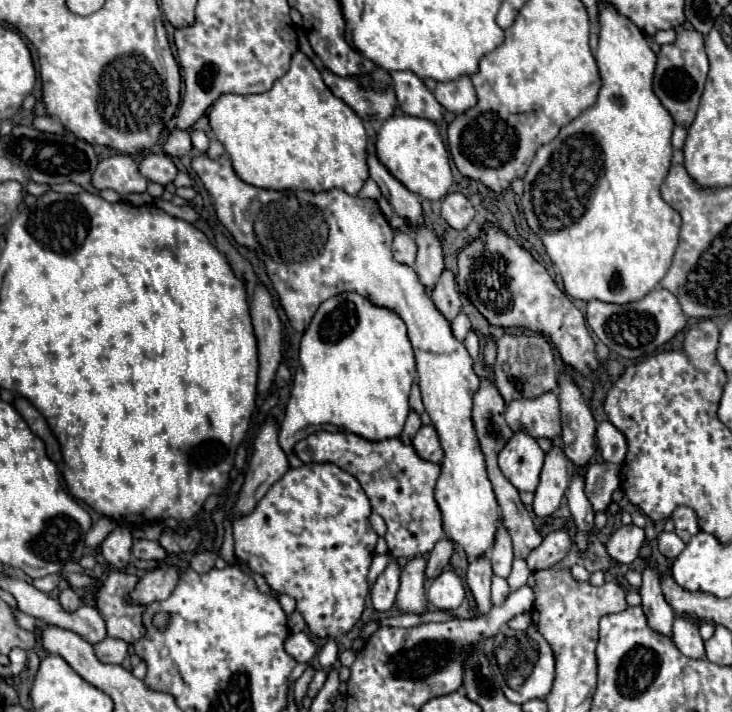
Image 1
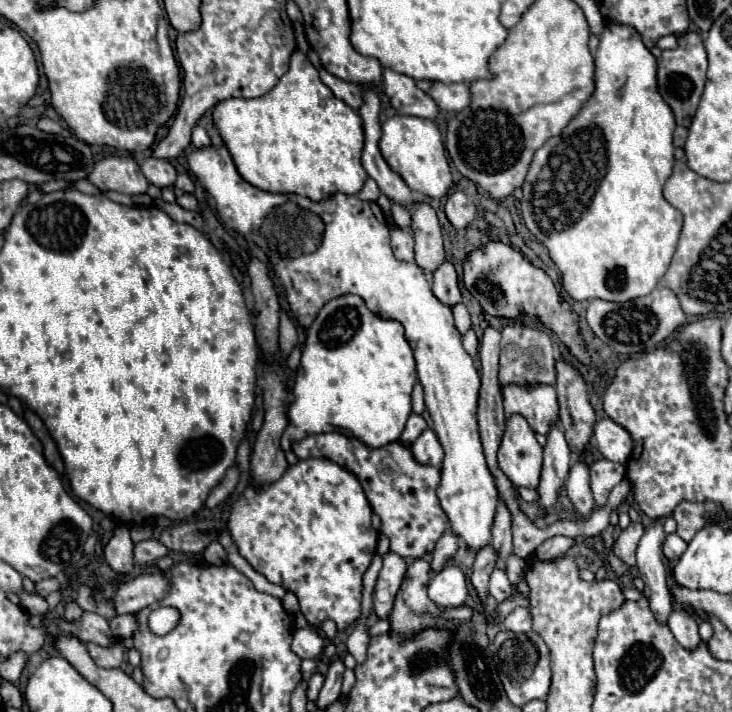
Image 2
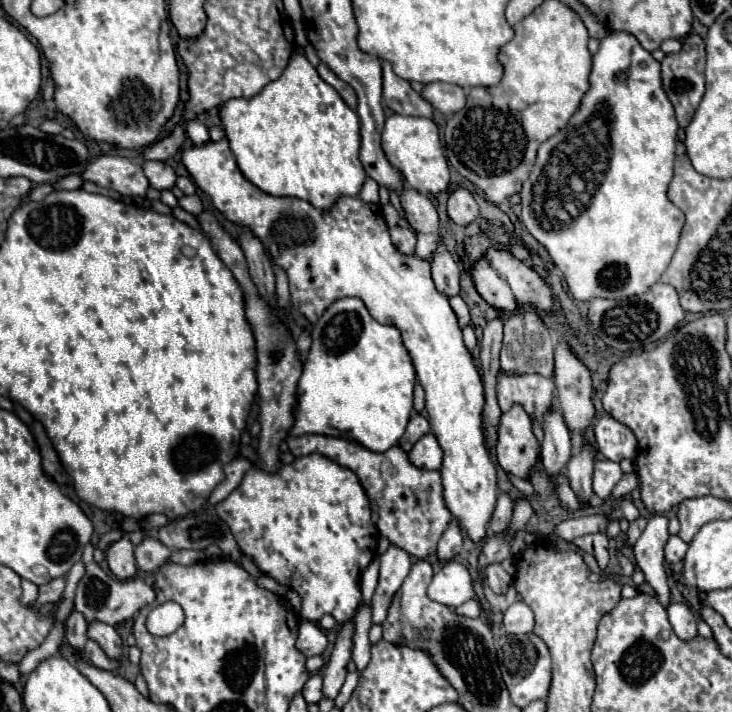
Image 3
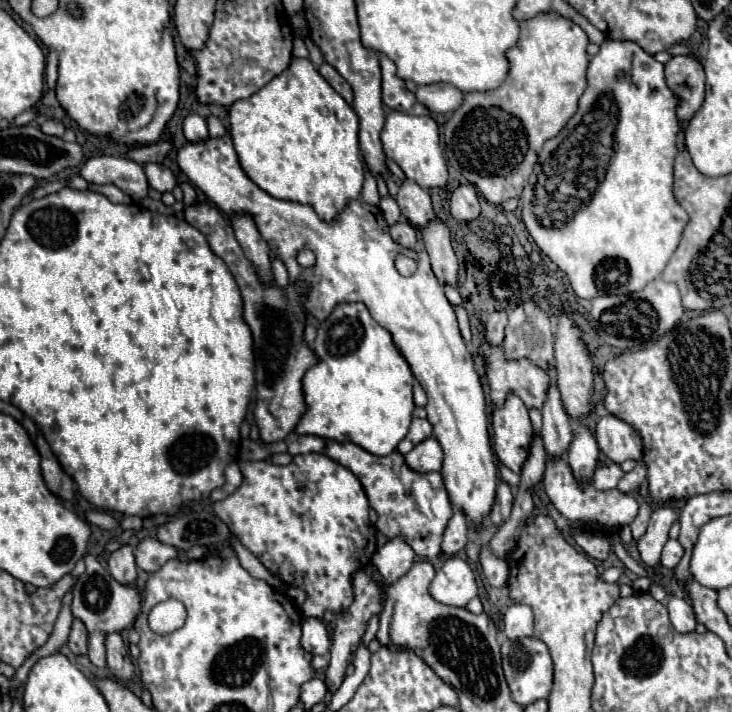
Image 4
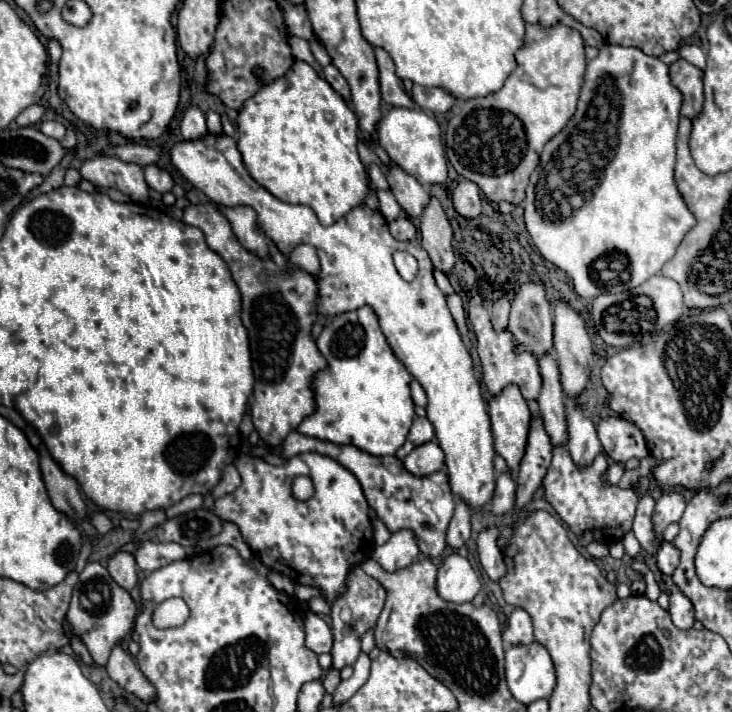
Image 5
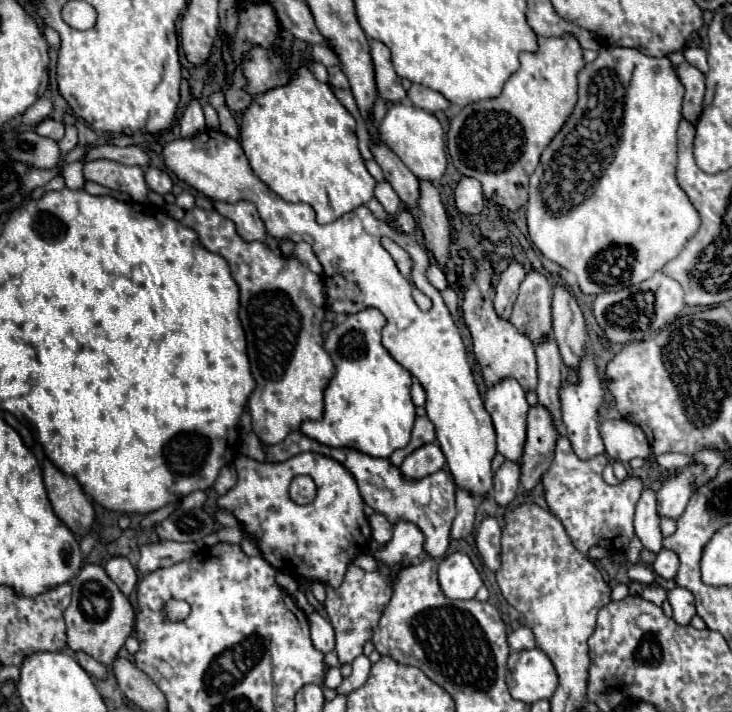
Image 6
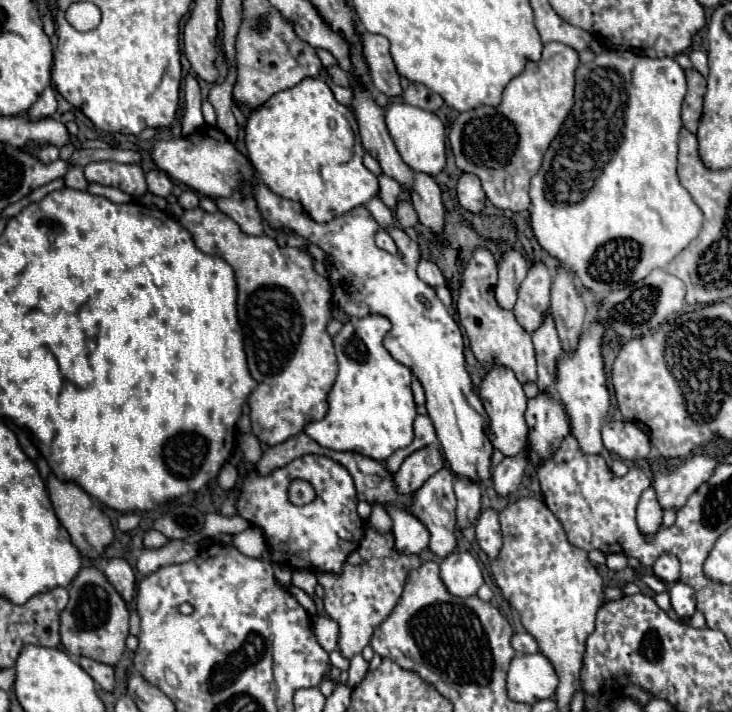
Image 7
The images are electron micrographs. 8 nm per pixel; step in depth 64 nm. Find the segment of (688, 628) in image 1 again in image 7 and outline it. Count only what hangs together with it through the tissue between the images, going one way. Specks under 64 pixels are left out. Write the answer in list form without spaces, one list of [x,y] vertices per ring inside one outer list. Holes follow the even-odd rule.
[[[676,582],[670,590],[670,604],[674,608],[674,612],[678,614],[678,618],[688,620],[694,612],[696,612],[696,598],[694,598],[694,590],[682,582]]]

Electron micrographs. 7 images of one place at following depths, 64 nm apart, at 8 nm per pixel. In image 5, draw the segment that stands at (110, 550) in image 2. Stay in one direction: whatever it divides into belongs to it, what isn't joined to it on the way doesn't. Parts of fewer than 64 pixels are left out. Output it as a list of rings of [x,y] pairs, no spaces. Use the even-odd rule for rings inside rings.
[[[116,552],[108,560],[108,572],[114,578],[116,584],[120,584],[124,590],[132,590],[138,582],[136,576],[136,560],[130,552]]]

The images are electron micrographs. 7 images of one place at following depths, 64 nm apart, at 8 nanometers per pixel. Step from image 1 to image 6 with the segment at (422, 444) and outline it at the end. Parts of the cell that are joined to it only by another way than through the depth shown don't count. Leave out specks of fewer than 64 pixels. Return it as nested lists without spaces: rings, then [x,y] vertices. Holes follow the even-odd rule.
[[[432,442],[432,444],[424,444],[422,448],[412,452],[410,456],[406,456],[400,470],[406,478],[418,480],[418,478],[424,478],[428,474],[442,470],[444,464],[446,464],[446,460],[444,460],[442,450]]]

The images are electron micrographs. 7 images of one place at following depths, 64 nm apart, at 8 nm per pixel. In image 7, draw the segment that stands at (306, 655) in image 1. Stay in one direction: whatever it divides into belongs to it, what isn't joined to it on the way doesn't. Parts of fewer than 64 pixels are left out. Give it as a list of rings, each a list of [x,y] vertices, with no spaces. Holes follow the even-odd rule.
[[[316,616],[314,618],[314,636],[326,652],[332,652],[332,650],[336,650],[336,644],[338,644],[338,624],[334,620],[330,620],[328,616]]]

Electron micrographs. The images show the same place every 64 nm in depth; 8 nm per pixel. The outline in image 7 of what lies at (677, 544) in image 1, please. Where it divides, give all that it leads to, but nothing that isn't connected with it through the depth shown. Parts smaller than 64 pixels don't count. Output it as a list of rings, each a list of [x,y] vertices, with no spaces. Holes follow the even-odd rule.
[[[662,554],[654,562],[654,576],[662,578],[664,582],[678,582],[680,576],[680,562],[672,554]]]

